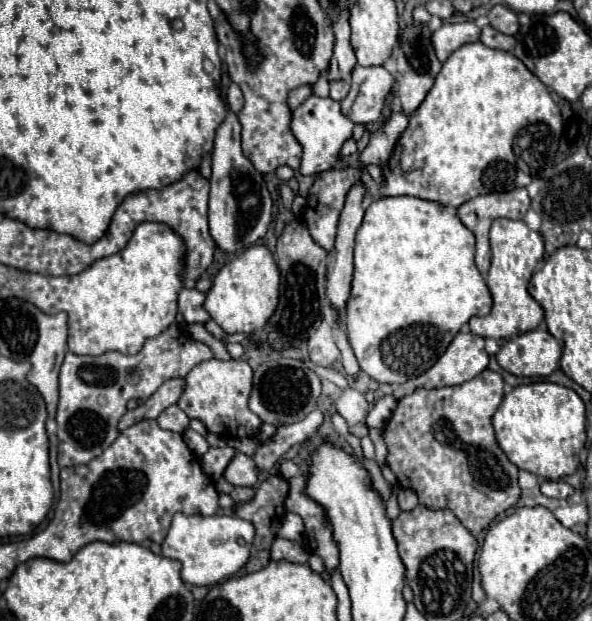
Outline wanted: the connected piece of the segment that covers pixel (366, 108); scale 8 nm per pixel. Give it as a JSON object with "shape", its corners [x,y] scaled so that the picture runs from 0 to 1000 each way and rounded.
{"shape":[[[603,105],[596,111],[596,127],[593,127],[593,143],[586,156],[576,163],[579,182],[596,195],[596,198],[627,198],[640,195],[647,188],[647,176],[654,172],[654,153],[667,143],[667,127],[650,108],[610,108]]]}

